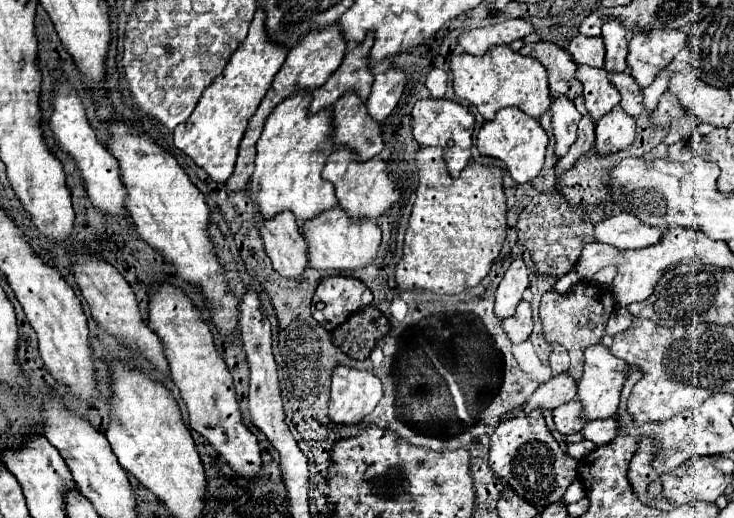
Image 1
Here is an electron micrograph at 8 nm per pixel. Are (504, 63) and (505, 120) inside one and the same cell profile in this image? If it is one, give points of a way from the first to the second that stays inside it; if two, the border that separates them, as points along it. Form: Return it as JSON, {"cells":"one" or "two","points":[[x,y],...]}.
{"cells":"two","points":[[486,121],[493,120],[501,108],[508,107],[517,107],[530,117],[538,119]]}

